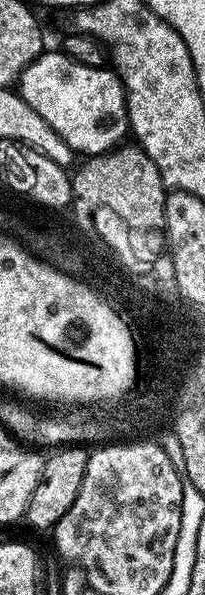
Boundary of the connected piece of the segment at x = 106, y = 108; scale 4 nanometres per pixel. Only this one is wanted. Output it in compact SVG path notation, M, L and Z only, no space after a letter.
M44 51L36 61L23 69L17 82L17 92L23 102L28 104L76 154L105 153L108 149L118 146L124 140L123 132L128 132L129 105L125 100L123 82L110 68L81 64L61 51Z

